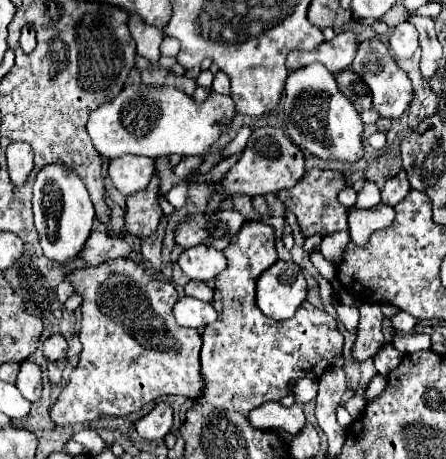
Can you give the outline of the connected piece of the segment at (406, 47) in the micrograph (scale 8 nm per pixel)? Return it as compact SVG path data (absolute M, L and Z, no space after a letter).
M405 21L405 23L399 23L393 31L391 31L391 37L389 37L389 49L405 59L405 57L411 57L419 47L419 41L417 41L417 29L413 23Z

